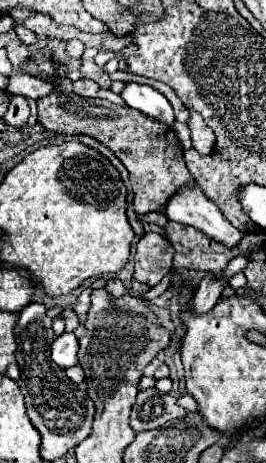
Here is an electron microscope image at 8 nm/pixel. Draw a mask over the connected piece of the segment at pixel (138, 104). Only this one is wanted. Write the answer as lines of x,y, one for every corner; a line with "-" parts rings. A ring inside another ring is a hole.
126,82
120,92
120,98
124,100
124,104
128,108
140,110
142,114
146,114
158,122
164,122
168,126
174,124
174,112
172,112
170,102
148,84

